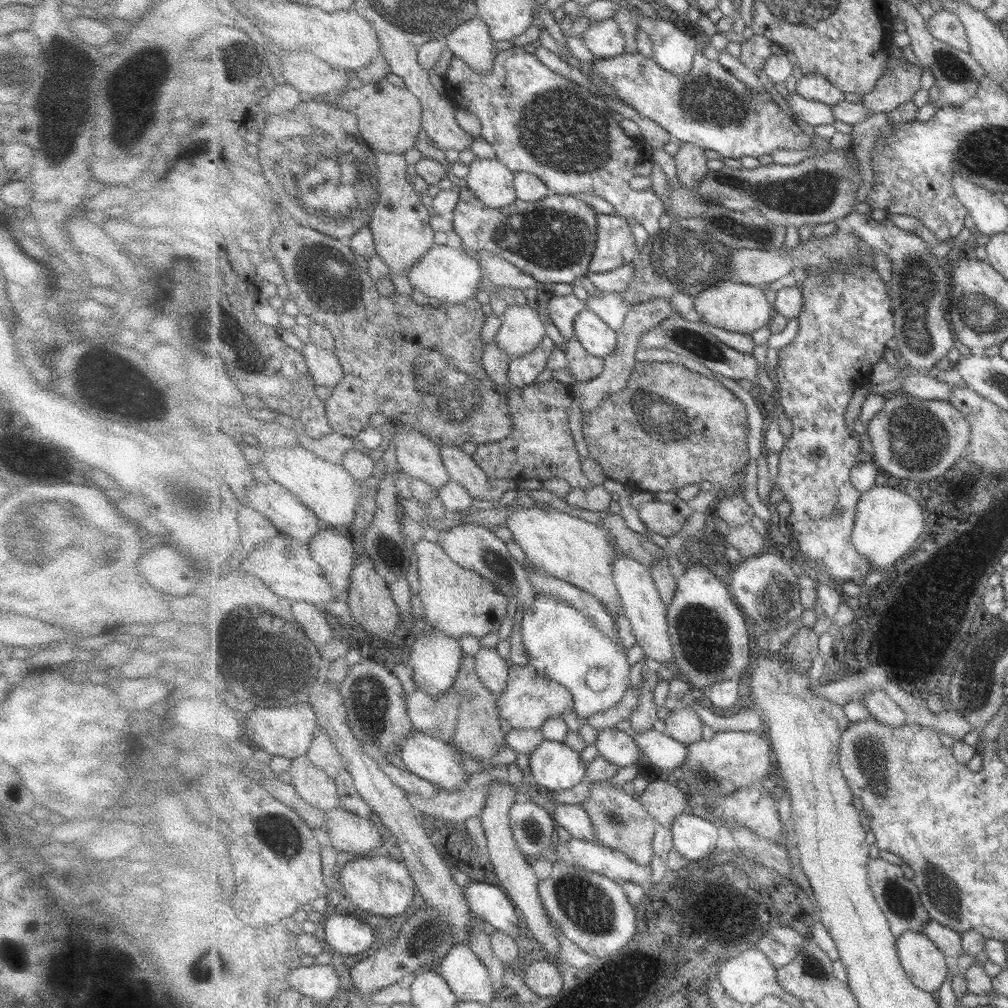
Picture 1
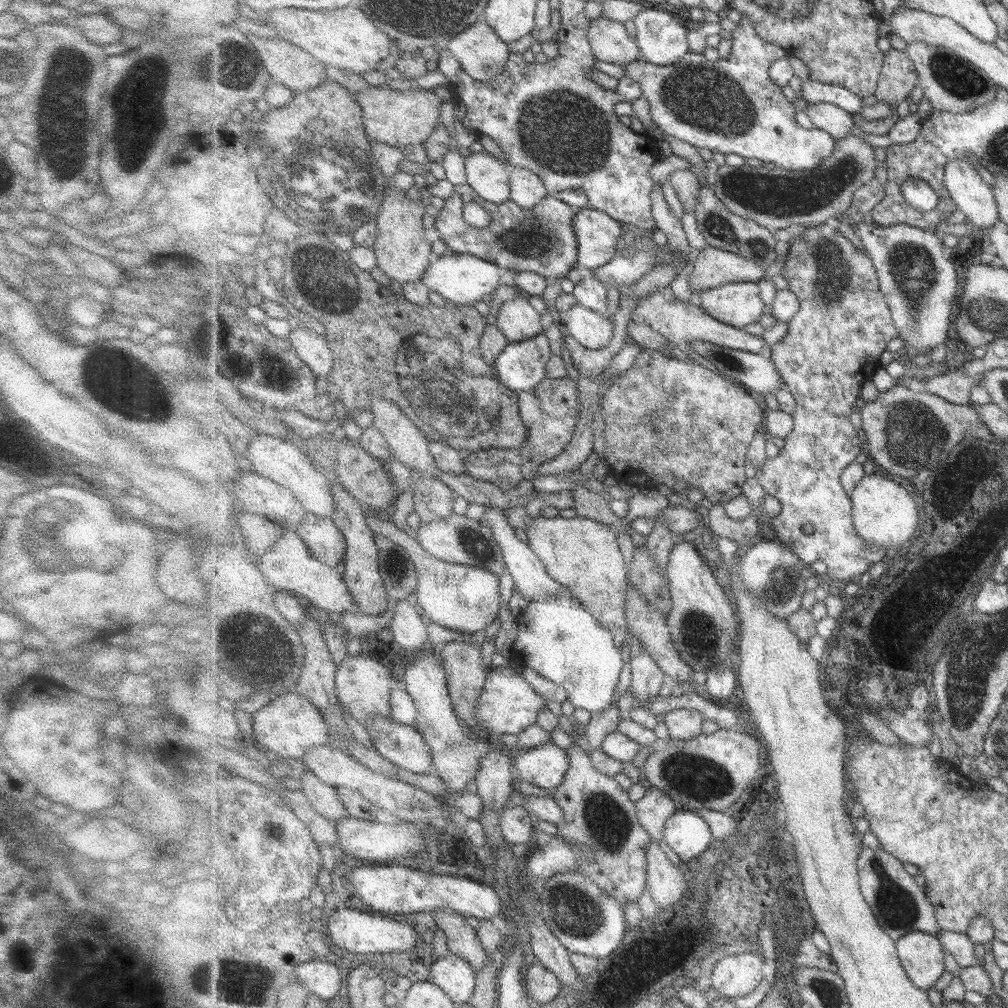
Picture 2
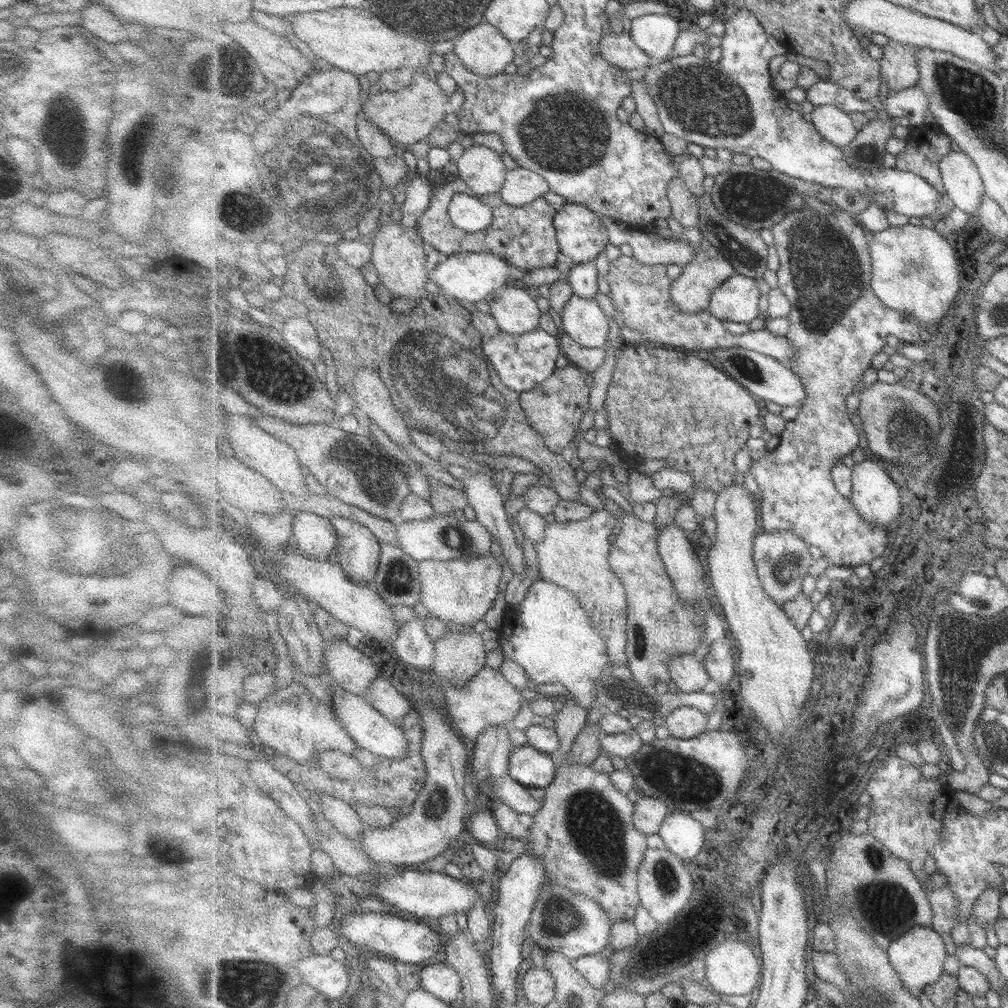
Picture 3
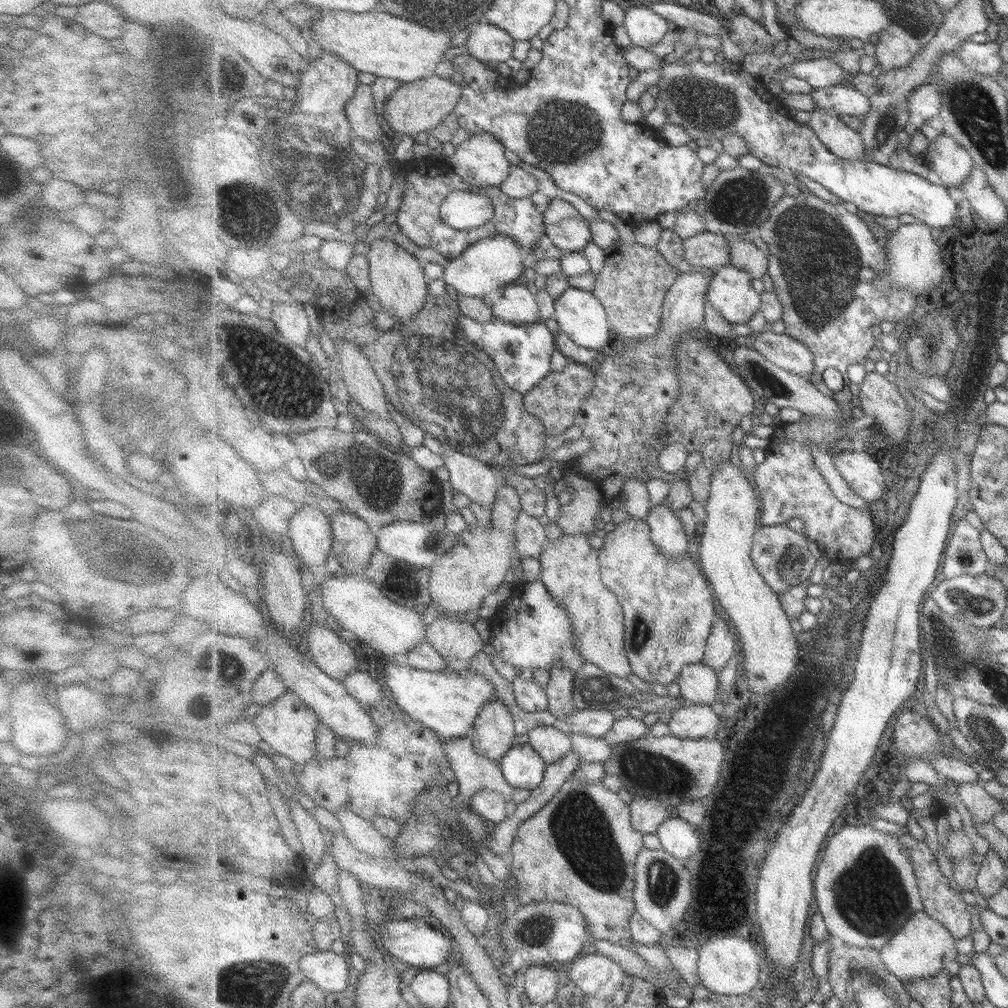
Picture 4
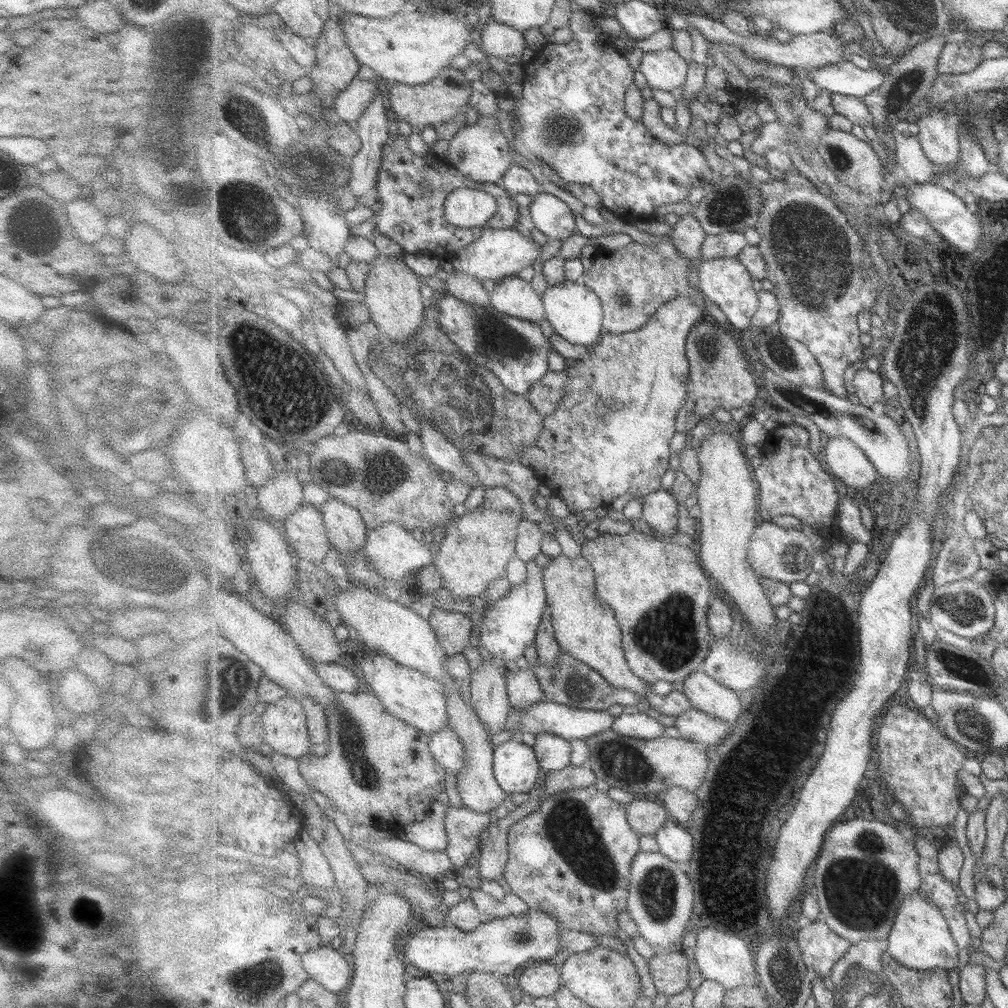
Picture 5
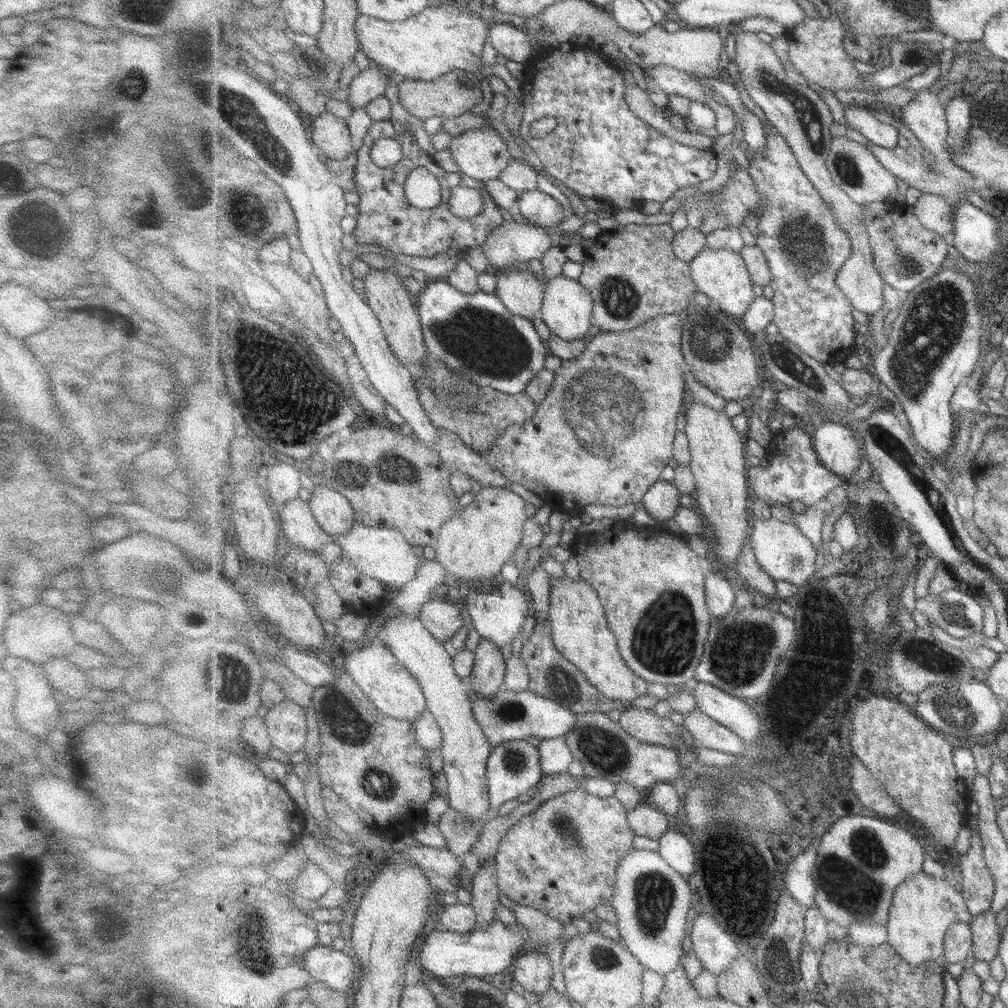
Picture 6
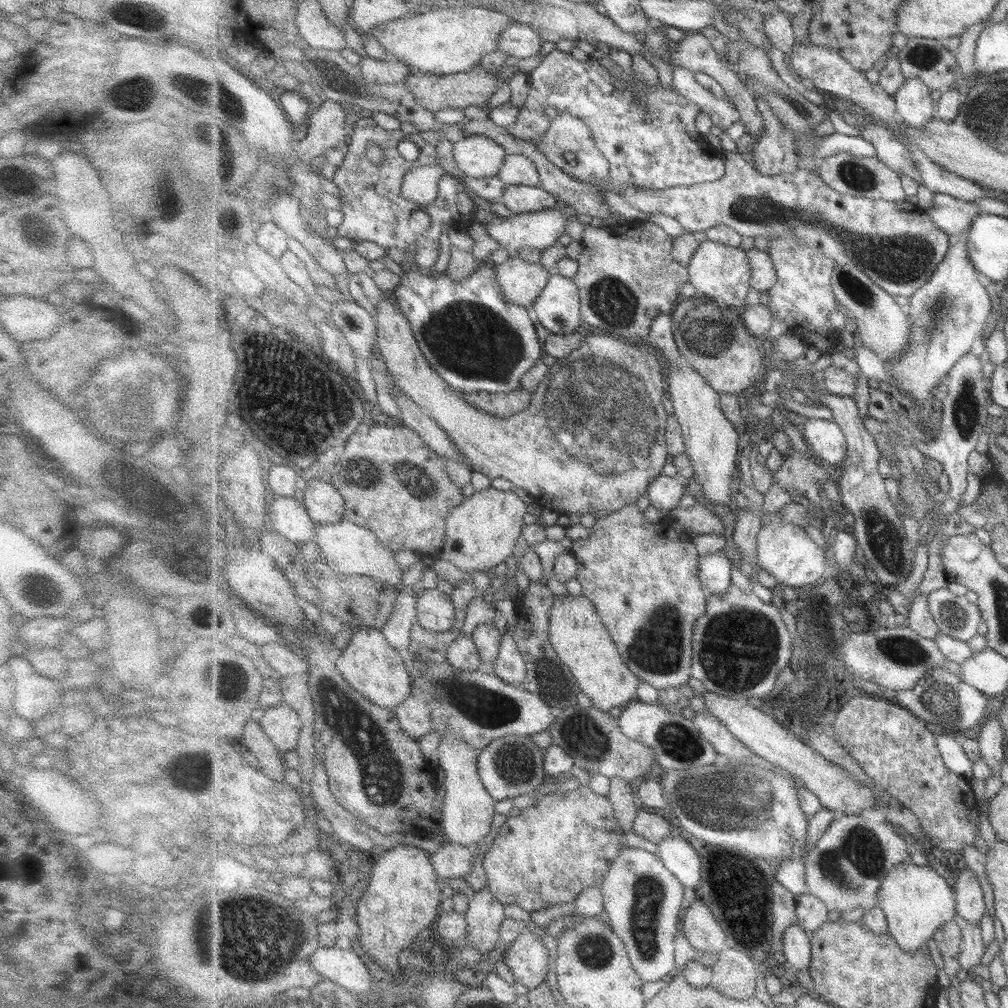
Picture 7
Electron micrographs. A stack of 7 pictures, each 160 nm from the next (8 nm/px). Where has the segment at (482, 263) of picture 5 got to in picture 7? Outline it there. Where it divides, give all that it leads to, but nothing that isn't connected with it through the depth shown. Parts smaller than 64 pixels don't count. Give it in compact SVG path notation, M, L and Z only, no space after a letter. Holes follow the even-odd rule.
M558 205L539 212L492 219L485 224L485 230L499 242L501 249L520 251L529 248L541 253L566 234L567 221L568 216Z

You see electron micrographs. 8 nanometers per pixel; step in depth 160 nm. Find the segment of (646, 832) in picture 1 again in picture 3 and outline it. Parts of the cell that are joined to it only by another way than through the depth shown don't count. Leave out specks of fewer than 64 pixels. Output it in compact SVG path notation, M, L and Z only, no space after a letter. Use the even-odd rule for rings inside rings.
M559 695L563 707L556 714L555 730L560 738L560 747L553 756L558 770L554 781L545 788L545 797L541 810L533 816L533 826L527 832L529 849L526 853L543 859L549 883L570 888L575 894L587 895L597 902L611 918L613 924L623 920L634 921L641 898L638 891L639 869L642 868L647 849L647 837L634 825L636 803L627 798L627 793L614 785L610 775L595 770L592 765L570 763L571 749L579 734L587 726L589 712L572 695Z

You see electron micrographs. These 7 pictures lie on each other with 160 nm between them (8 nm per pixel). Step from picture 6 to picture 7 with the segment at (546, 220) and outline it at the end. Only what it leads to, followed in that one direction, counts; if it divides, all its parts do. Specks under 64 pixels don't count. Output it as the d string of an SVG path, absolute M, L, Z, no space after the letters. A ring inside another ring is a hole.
M508 186L503 204L509 211L517 214L539 212L546 208L557 208L558 198L543 190L541 186Z

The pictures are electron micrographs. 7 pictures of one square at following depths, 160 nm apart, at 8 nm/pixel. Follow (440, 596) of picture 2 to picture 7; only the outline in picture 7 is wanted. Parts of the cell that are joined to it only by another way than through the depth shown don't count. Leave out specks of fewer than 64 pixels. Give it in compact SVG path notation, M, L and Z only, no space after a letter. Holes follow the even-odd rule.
M489 487L479 492L474 492L470 497L466 498L462 505L451 510L446 518L446 541L444 542L438 558L451 562L463 574L471 573L489 573L493 572L496 566L503 564L509 556L513 557L515 552L515 544L521 536L525 524L525 514L529 510L528 504L525 504L515 492L495 490Z

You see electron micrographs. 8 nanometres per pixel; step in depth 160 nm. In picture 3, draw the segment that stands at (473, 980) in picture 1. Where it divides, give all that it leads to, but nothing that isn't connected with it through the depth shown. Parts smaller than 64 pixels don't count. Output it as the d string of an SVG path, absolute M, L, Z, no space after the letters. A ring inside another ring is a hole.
M433 962L420 976L420 988L437 995L445 1002L462 1000L462 982L459 971L446 963Z

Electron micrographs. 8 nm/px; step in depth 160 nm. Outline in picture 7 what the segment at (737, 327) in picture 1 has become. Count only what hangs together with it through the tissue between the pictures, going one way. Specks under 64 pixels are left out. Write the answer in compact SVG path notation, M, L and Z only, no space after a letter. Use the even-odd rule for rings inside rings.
M707 240L702 242L689 263L690 284L697 290L698 294L705 295L715 300L719 305L727 307L746 307L747 297L752 289L752 268L748 251L739 247L729 246L725 243Z

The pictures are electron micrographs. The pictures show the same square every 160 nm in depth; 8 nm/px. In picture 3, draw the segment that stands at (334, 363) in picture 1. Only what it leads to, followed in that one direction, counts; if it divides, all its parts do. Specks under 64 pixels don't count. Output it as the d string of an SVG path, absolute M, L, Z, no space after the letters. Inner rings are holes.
M295 318L295 320L289 320L285 326L283 326L283 336L287 338L287 342L291 342L291 346L303 354L303 358L307 358L313 364L319 362L321 358L321 346L317 329L310 319Z

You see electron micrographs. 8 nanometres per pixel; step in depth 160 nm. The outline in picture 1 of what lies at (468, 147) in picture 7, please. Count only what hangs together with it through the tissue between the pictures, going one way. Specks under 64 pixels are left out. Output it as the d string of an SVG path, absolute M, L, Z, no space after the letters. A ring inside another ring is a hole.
M475 158L469 165L465 180L485 206L499 209L518 200L514 178L515 172L497 158Z

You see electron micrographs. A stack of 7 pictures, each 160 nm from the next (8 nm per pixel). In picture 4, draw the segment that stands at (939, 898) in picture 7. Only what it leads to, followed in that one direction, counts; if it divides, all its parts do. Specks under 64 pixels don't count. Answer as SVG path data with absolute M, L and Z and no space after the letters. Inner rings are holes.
M921 911L911 916L903 929L897 932L897 935L880 951L880 954L887 970L902 983L916 979L930 979L941 971L957 976L963 965L957 962L959 952L955 946L956 942L955 936L951 935L943 924Z

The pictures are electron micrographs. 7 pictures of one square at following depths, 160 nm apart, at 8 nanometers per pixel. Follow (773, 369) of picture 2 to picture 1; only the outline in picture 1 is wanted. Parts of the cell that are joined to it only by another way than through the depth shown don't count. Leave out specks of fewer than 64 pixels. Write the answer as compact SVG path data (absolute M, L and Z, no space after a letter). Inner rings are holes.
M672 313L663 322L649 329L640 340L640 346L646 349L663 348L679 354L684 359L701 362L712 372L717 372L734 381L751 380L757 382L759 366L752 354L735 350L727 343L719 340L710 328L695 317L686 317Z

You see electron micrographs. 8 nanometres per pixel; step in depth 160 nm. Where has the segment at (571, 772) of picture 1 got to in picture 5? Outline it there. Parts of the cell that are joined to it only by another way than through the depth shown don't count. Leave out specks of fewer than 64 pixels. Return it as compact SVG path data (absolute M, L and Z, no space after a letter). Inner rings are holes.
M510 738L499 744L494 753L494 773L499 786L508 794L529 794L543 774L534 747Z

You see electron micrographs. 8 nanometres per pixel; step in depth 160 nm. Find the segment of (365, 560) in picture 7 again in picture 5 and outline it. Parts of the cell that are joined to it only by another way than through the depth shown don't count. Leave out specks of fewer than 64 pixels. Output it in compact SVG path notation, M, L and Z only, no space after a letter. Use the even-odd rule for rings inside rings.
M387 523L374 529L369 529L367 544L362 553L367 556L371 566L383 577L400 579L419 574L433 561L433 552L429 545L420 540L418 534L413 534L397 523Z

